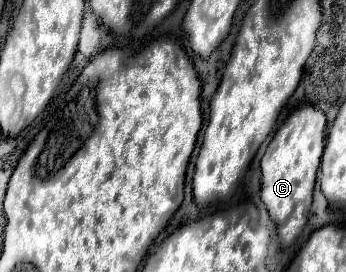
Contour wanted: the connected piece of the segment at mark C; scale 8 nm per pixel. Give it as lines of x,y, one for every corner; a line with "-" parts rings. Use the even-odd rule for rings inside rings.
302,105
294,109
286,121
278,127
272,137
264,157
262,157
262,189
260,199
268,209
270,219
278,227
278,237
282,247
288,247
302,231
312,205
312,189
316,181
316,171
320,167
320,157
324,151
326,137
326,115
314,105

